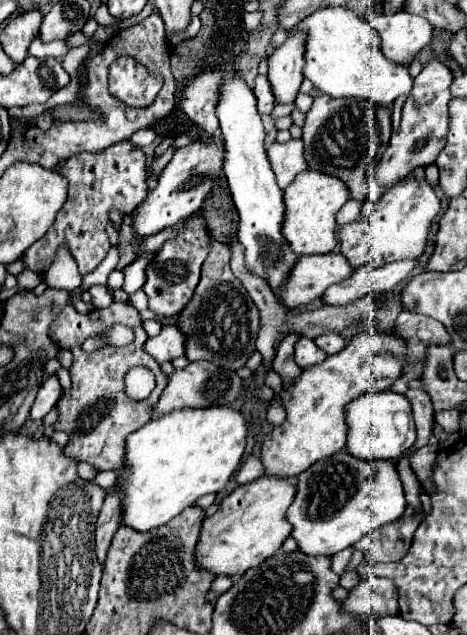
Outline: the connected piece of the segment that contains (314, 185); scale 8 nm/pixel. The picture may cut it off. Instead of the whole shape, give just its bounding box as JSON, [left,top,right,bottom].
[281,169,347,255]

